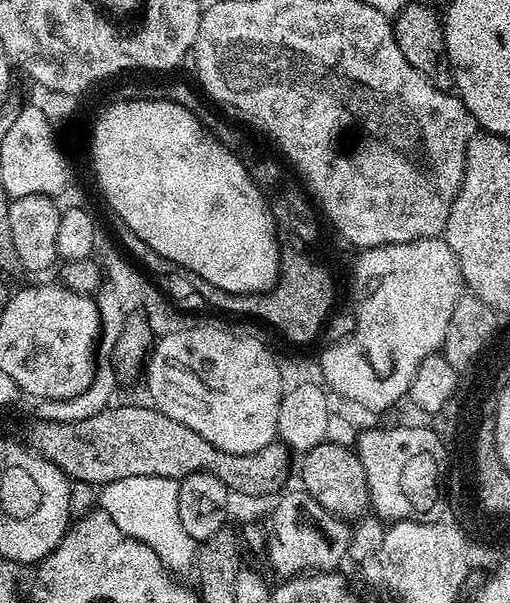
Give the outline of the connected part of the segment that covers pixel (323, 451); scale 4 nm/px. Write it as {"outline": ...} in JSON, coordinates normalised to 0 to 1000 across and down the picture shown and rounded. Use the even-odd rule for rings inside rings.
{"outline":[[[633,733],[604,750],[594,751],[590,766],[584,769],[584,783],[588,776],[588,796],[594,814],[608,819],[608,826],[616,826],[616,833],[624,833],[624,839],[631,839],[647,852],[655,852],[665,862],[676,866],[692,866],[690,862],[706,862],[725,842],[722,826],[722,794],[716,793],[716,779],[706,766],[706,758],[698,755],[688,741],[682,743],[675,736],[647,736],[649,733]]]}

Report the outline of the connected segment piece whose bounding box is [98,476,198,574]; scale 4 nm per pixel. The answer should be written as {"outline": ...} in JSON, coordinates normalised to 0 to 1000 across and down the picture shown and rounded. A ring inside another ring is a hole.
{"outline":[[[265,789],[263,793],[231,793],[231,799],[202,804],[192,816],[192,836],[202,849],[224,859],[231,879],[255,892],[271,892],[325,937],[331,949],[355,952],[375,950],[384,932],[388,897],[365,886],[365,877],[349,859],[351,801],[333,793],[294,793]]]}

